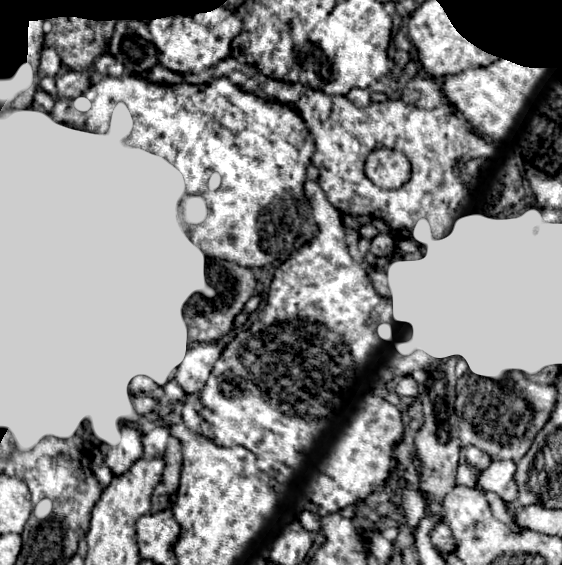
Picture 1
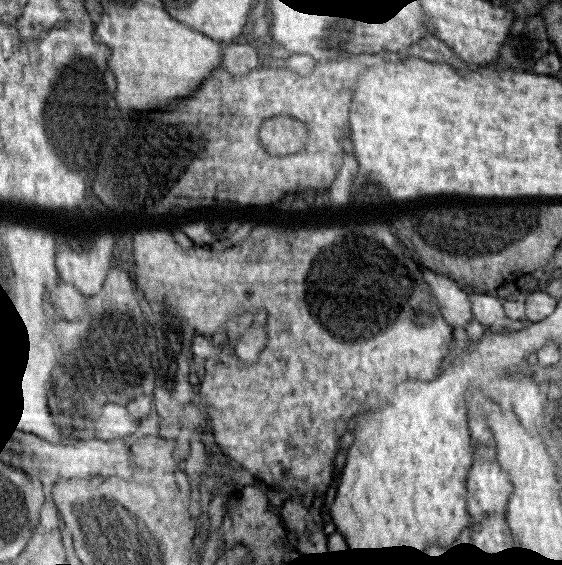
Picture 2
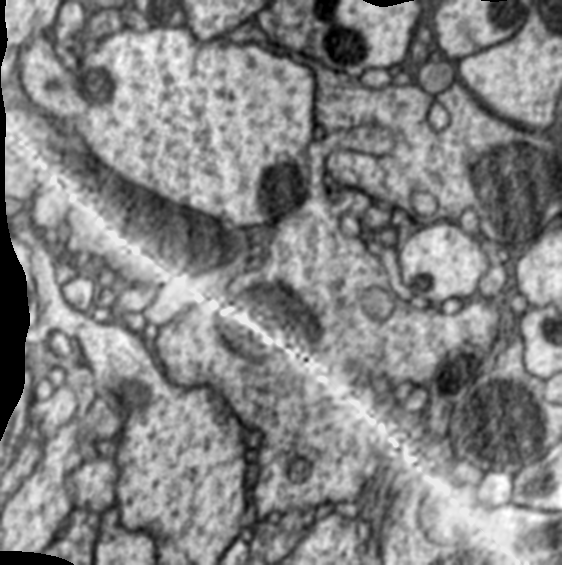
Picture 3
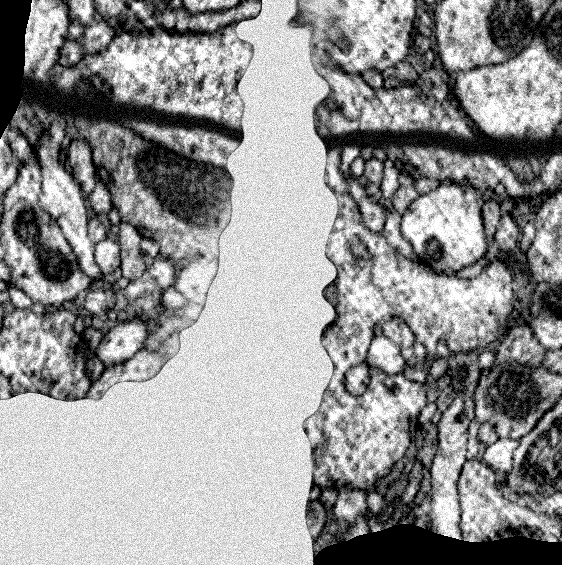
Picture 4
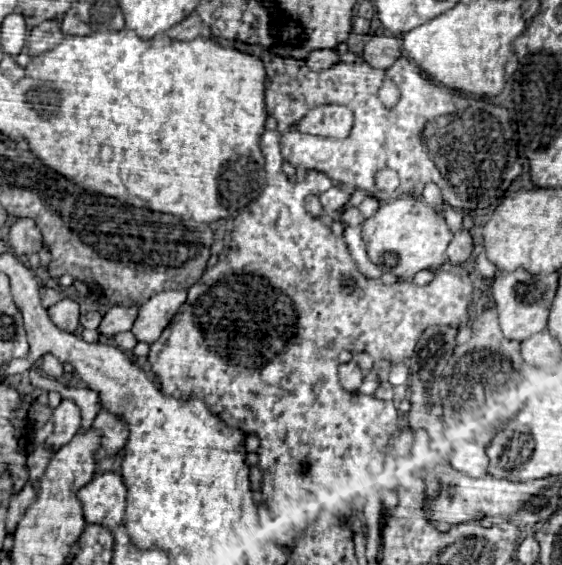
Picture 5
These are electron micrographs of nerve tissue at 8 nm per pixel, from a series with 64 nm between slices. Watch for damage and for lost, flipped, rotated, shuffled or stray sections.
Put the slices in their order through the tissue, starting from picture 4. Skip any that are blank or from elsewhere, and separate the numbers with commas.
4, 1, 2, 5, 3

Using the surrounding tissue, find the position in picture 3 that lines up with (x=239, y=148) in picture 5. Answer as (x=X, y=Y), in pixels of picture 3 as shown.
(x=282, y=156)

